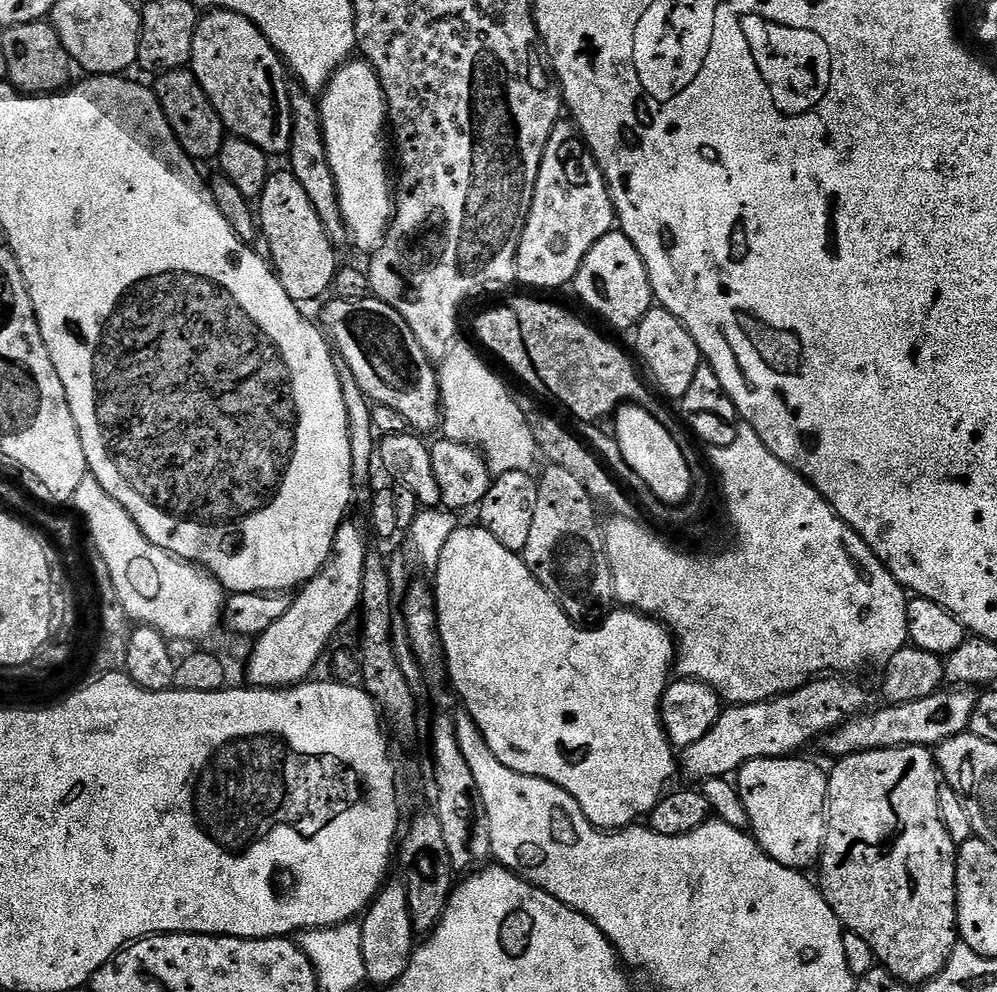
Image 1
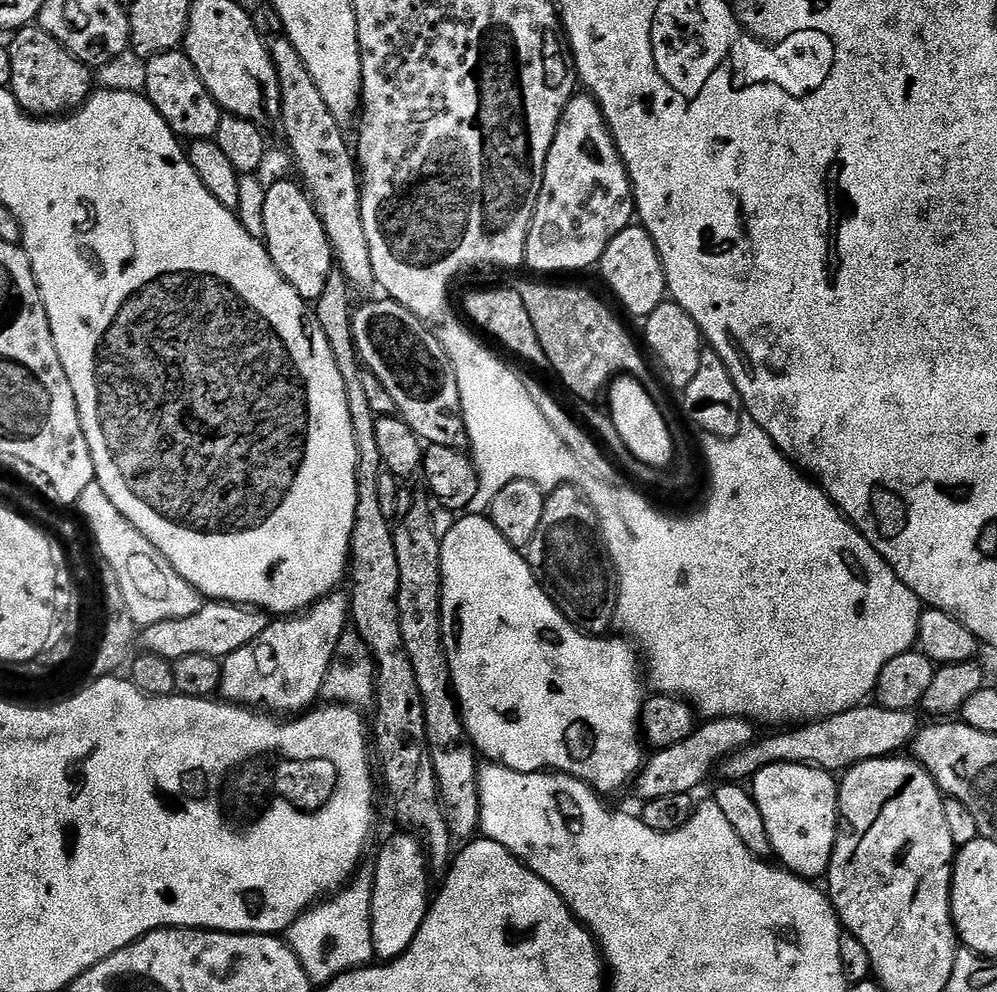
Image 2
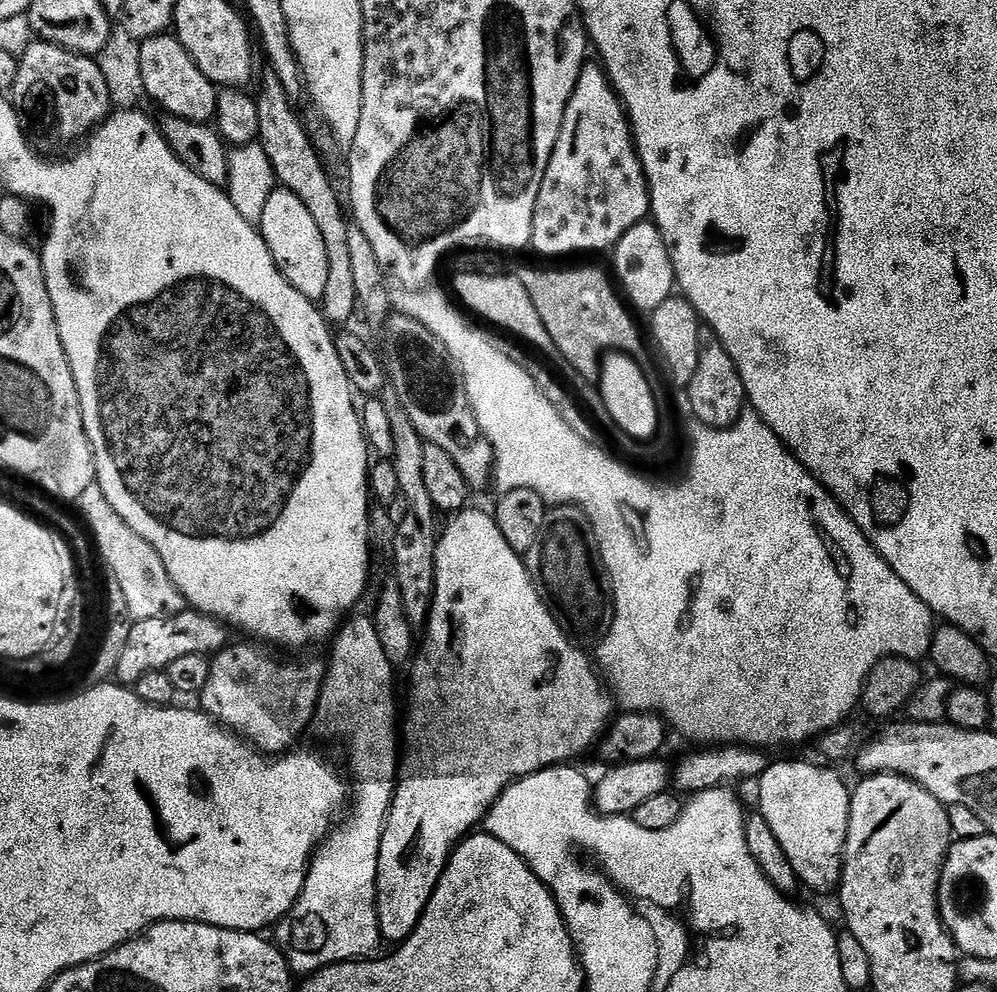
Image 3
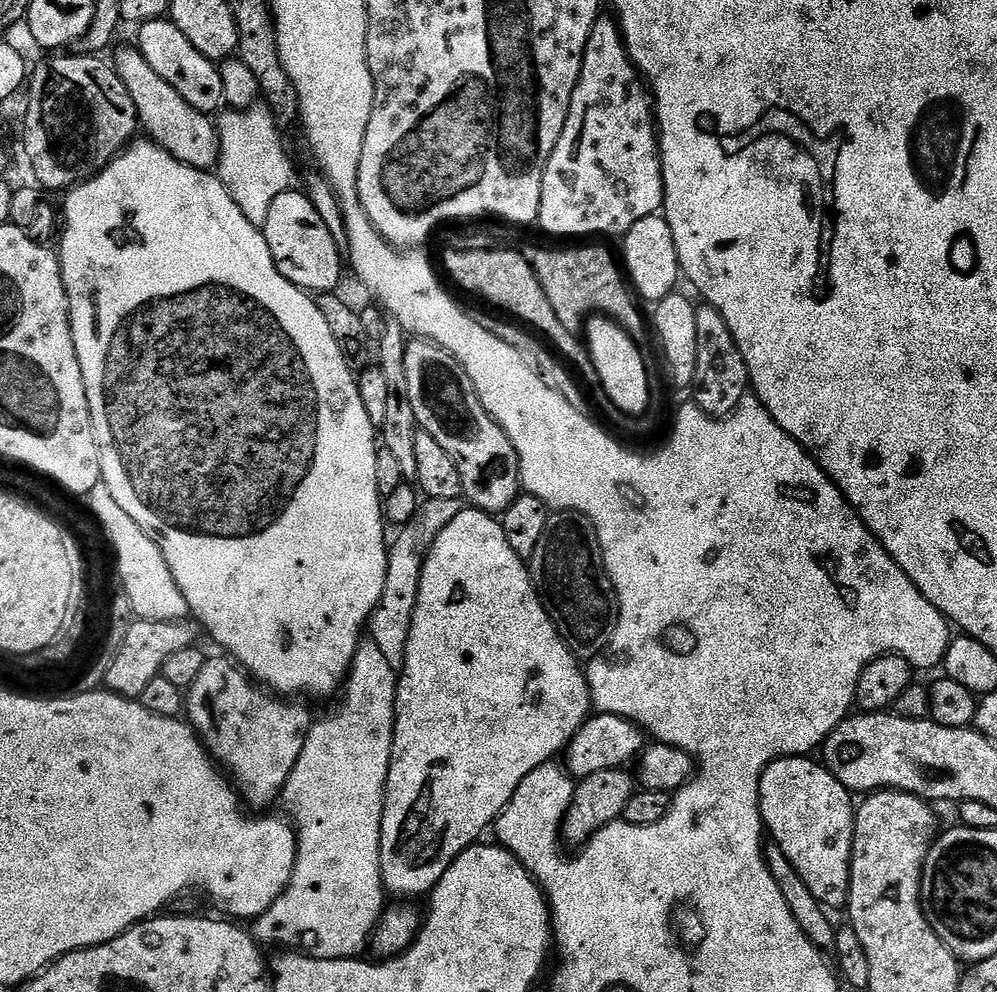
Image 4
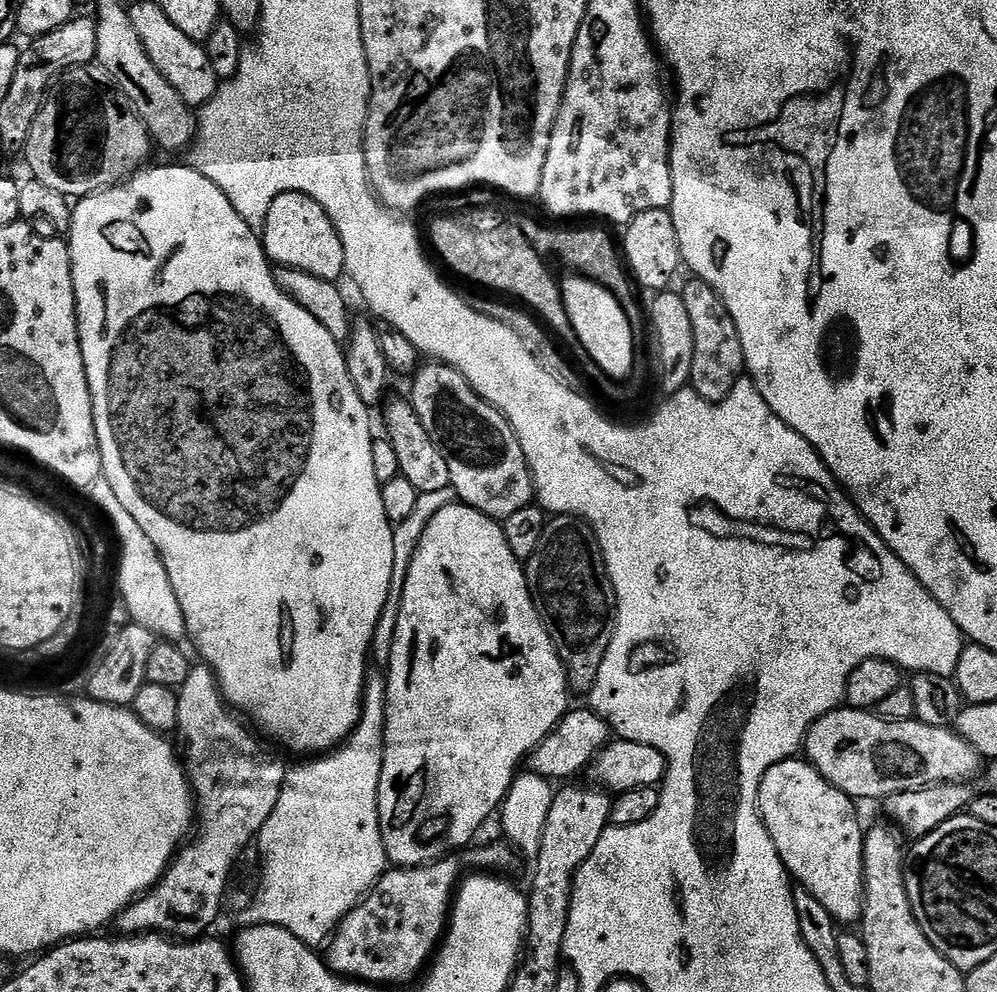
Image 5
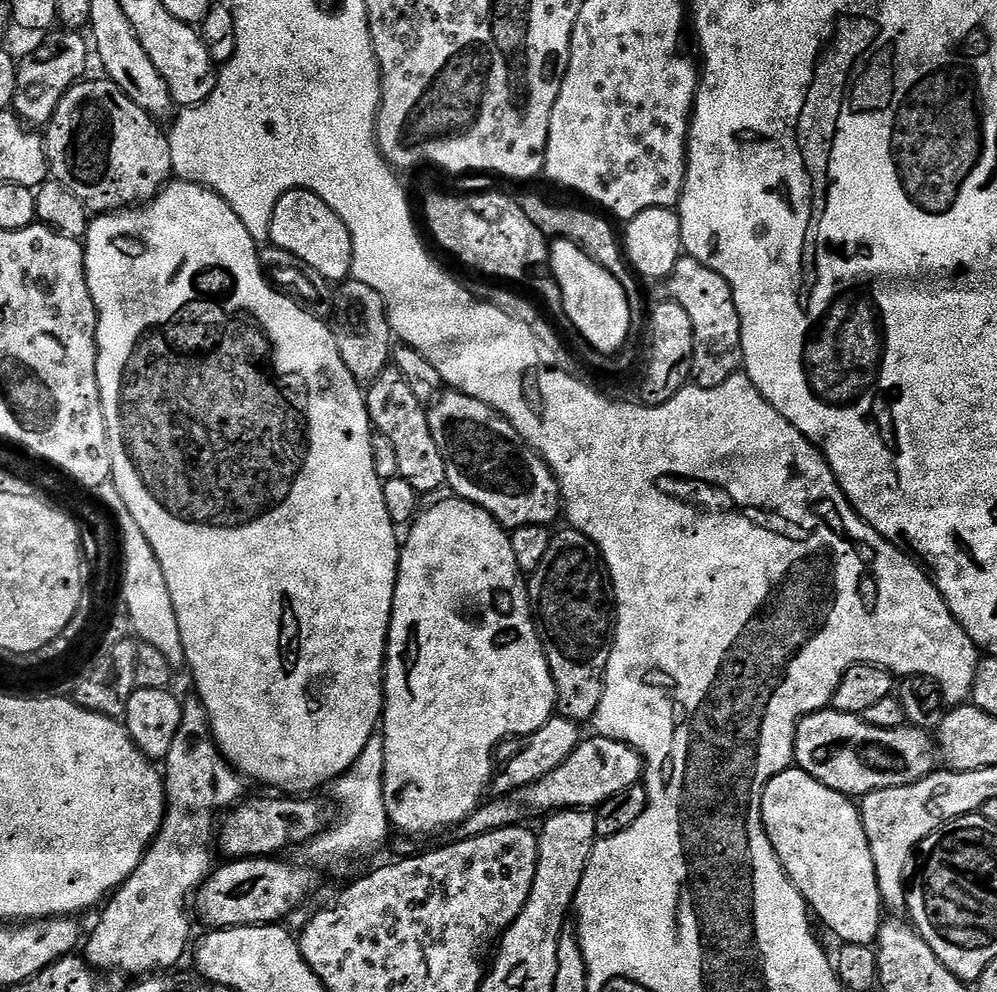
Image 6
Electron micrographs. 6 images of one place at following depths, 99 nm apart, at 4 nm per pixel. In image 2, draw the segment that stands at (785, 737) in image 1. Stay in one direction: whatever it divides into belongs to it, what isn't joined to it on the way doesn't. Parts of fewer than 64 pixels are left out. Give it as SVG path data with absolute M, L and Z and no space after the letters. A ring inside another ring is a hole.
M737 716L717 720L705 719L692 731L692 736L686 738L686 742L678 742L678 746L653 751L645 759L634 781L637 801L667 798L669 794L695 793L696 787L711 774L715 764L717 767L730 754L750 746L757 736L757 725L751 720L743 720Z

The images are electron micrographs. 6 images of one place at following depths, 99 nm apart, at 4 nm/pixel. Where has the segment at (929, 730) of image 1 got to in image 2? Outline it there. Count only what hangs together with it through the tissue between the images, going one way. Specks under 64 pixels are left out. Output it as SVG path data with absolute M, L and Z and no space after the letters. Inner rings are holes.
M865 702L859 708L851 708L842 714L834 714L821 720L805 722L799 726L789 727L787 730L776 730L773 731L776 732L773 736L761 735L753 740L750 746L727 756L722 761L723 779L728 782L748 782L758 774L758 770L775 764L812 764L816 768L821 768L833 774L843 774L856 764L861 764L867 760L892 758L899 753L896 752L899 748L907 749L916 739L918 731L916 715L915 711L886 710L875 702Z

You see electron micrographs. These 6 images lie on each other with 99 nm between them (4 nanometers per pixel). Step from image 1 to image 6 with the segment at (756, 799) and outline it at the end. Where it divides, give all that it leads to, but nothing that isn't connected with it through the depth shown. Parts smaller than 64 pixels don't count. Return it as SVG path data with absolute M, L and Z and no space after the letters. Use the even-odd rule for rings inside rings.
M793 766L775 776L766 786L762 794L762 822L784 872L792 880L792 885L803 894L804 903L814 913L815 919L820 919L837 936L837 941L875 945L886 909L880 901L874 858L870 854L870 842L862 826L859 807L849 797L830 790L830 786Z

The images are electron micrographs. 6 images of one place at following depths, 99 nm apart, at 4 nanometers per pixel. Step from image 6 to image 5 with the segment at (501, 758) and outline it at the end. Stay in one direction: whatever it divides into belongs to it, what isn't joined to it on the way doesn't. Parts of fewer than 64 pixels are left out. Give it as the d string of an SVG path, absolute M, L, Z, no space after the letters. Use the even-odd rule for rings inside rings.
M573 707L560 720L551 735L539 744L529 754L526 768L533 776L540 776L545 782L572 782L575 776L580 776L591 769L602 749L610 743L610 724L592 711L591 707Z

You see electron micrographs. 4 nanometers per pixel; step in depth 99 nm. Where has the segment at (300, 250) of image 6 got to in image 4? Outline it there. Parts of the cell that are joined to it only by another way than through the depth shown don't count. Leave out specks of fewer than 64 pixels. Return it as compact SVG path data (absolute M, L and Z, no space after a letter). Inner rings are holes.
M289 190L278 194L278 198L274 198L274 202L270 202L270 214L266 214L266 222L262 226L264 237L266 238L266 246L270 246L270 254L274 258L274 266L282 274L282 278L286 278L294 286L304 289L309 294L332 294L337 291L336 287L340 284L340 256L342 260L342 248L334 242L334 238L330 234L330 230L326 230L326 222L322 222L322 218L318 218L318 210L314 210L314 206L310 203L307 196L300 190Z

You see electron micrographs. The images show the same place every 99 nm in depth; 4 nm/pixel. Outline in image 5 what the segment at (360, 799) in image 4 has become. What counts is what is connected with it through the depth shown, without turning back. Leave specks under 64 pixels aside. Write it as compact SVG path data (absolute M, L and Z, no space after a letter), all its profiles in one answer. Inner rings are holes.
M369 675L364 685L364 715L360 717L358 726L352 731L347 741L339 748L321 755L319 758L309 759L307 762L300 762L300 765L289 767L288 777L284 779L282 794L278 794L278 806L274 806L274 814L266 818L266 826L262 826L258 837L260 852L264 855L264 873L260 876L260 889L256 892L256 897L252 900L249 908L244 908L240 912L241 929L257 928L258 926L278 926L282 930L290 930L298 942L302 942L306 947L313 950L327 945L336 934L342 921L346 919L359 906L360 901L371 892L381 876L389 867L390 861L384 849L384 839L380 833L380 815L378 814L378 782L382 778L382 762L384 761L384 729L388 727L388 685L383 675Z

